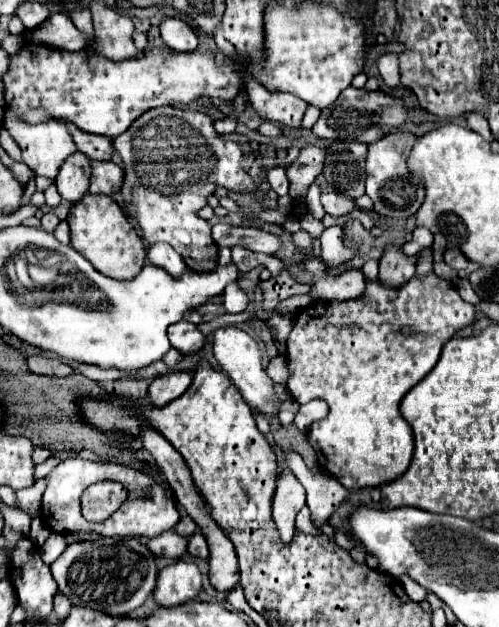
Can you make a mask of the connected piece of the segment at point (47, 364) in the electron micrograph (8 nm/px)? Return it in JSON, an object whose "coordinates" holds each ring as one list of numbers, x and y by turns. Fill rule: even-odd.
{"coordinates":[[27,356,27,364,31,372,43,374,43,376,71,376,73,368,59,362,59,360,49,360,43,356]]}

